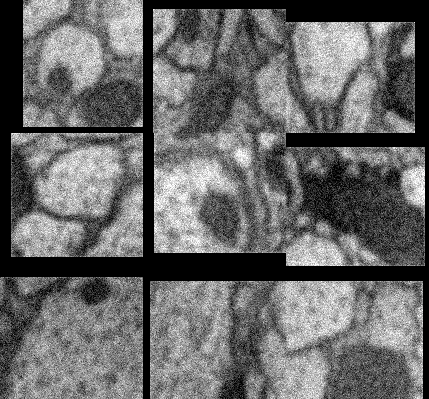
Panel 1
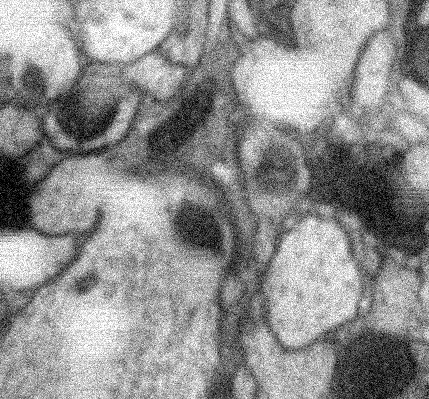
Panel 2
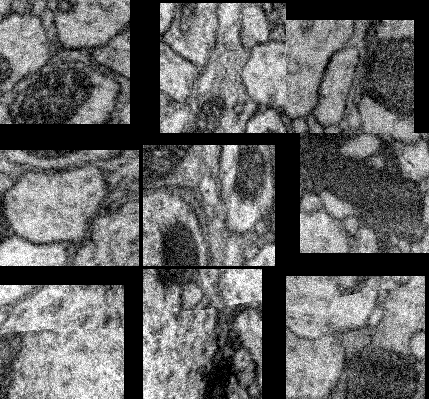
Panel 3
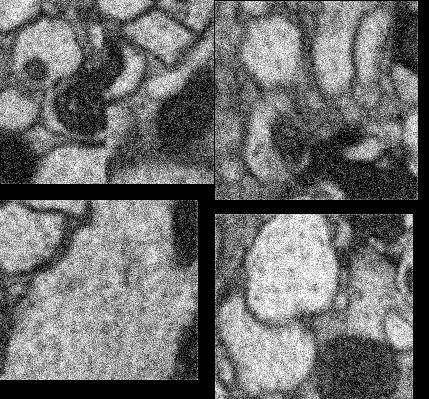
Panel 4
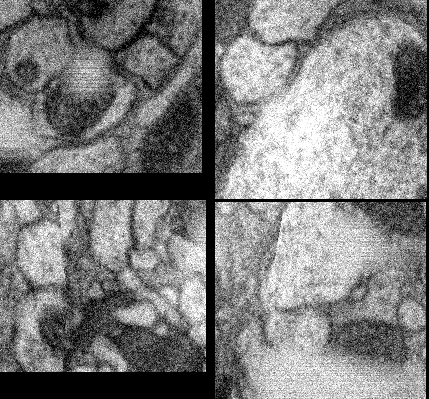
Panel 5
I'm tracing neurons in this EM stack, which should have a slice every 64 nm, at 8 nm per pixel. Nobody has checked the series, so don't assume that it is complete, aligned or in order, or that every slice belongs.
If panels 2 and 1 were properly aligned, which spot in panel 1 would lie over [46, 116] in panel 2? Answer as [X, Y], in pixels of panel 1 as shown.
[68, 111]

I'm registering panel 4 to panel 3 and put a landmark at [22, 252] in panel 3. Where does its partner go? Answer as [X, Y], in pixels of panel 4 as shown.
[16, 218]

